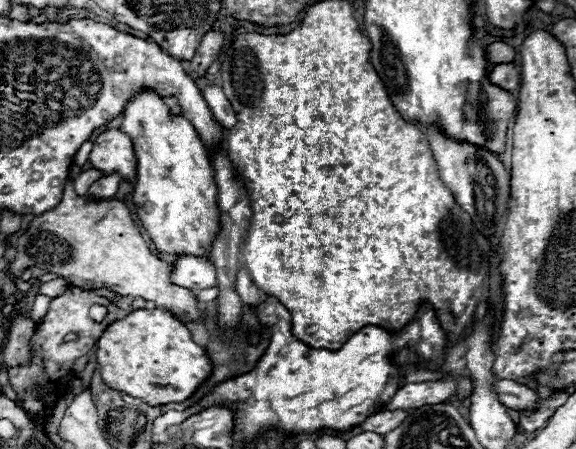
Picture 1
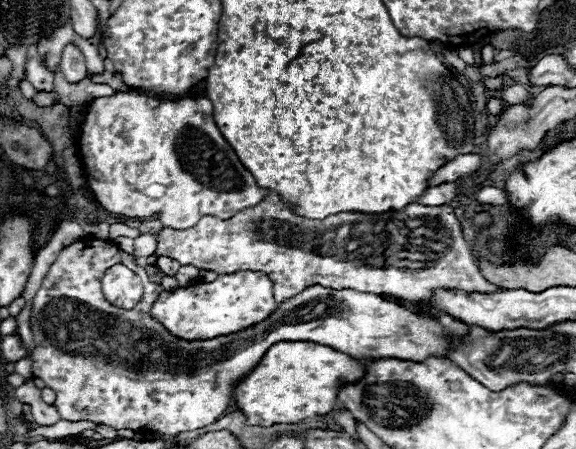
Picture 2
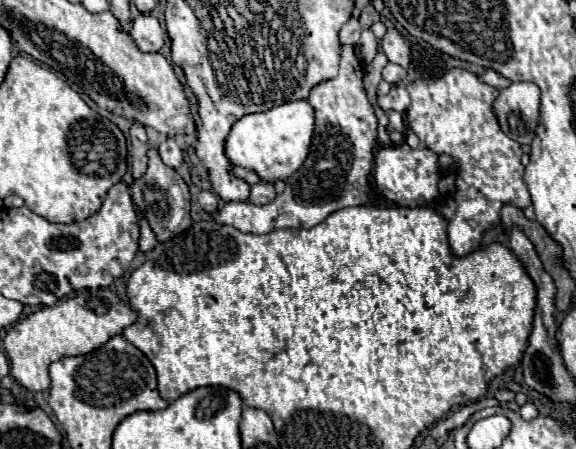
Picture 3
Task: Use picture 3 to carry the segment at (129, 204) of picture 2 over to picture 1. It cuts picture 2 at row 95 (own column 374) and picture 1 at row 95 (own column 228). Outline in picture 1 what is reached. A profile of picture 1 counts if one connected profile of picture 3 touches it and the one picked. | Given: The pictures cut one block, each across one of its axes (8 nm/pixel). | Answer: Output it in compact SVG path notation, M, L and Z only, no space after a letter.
M206 86L206 90L202 92L206 104L210 106L214 118L224 126L224 128L232 128L236 124L236 116L232 110L232 104L228 102L228 98L224 96L220 86Z

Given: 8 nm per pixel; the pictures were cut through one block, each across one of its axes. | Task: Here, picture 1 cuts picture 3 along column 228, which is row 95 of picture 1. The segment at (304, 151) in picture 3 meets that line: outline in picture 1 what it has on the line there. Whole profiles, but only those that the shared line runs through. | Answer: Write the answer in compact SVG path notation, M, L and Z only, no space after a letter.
M142 88L128 102L120 130L130 136L138 158L134 210L156 250L162 254L210 256L210 244L218 234L218 186L194 126L184 116L172 114L154 90Z

